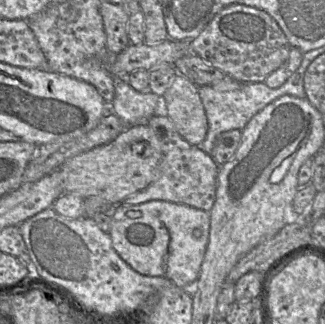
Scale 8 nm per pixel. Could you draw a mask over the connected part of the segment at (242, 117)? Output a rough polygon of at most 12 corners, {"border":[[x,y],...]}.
{"border":[[300,74],[277,89],[229,76],[199,87],[208,120],[199,147],[210,155],[221,133],[244,129],[276,99],[306,98]]}

